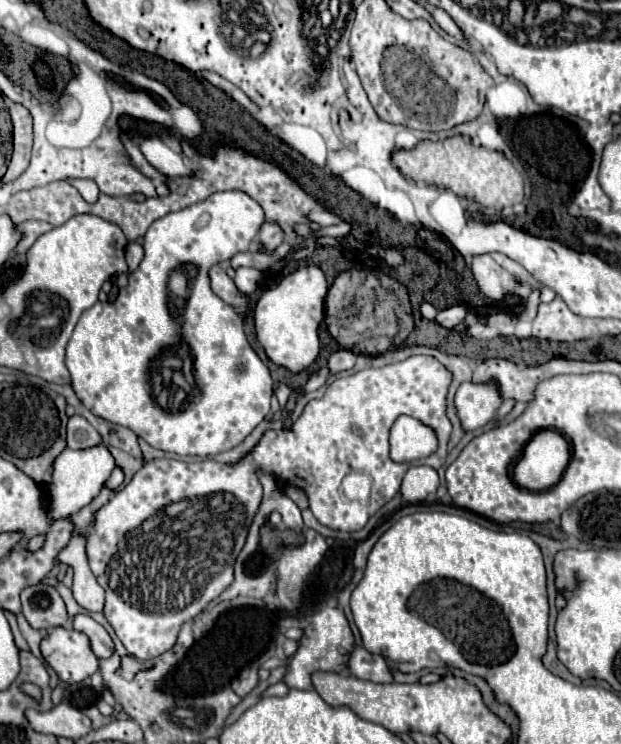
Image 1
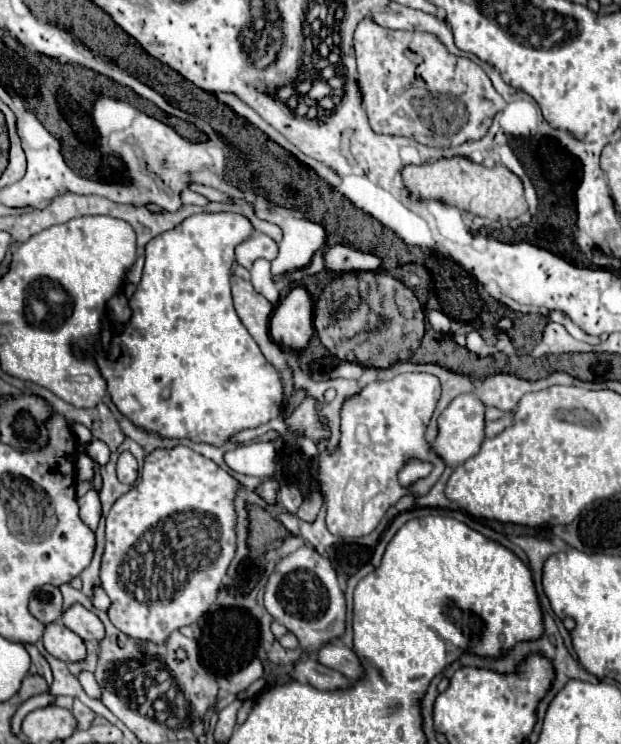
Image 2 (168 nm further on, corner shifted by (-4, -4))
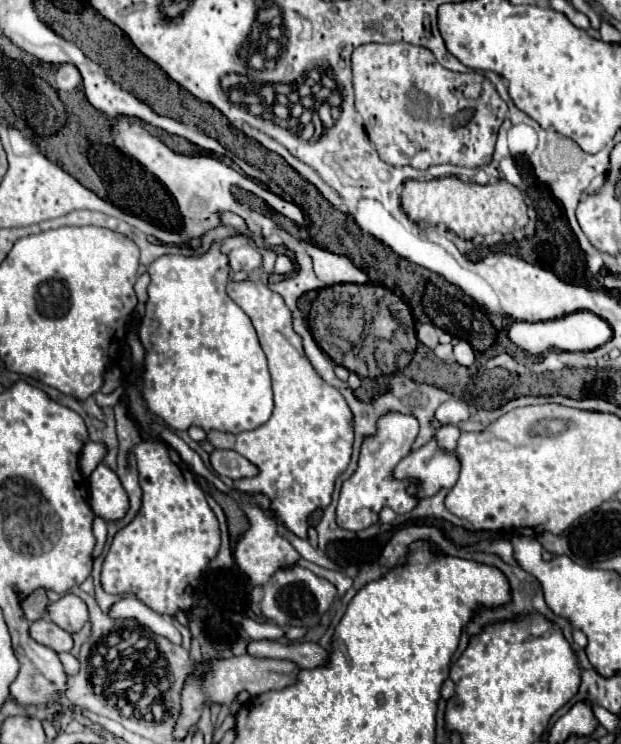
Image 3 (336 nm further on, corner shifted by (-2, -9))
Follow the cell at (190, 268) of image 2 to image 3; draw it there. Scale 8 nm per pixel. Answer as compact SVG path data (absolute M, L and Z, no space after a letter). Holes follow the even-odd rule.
M214 242L208 252L198 254L198 256L182 256L182 254L164 254L160 258L156 258L150 266L148 266L148 274L152 278L150 286L148 286L148 302L145 304L145 314L140 324L140 342L146 350L144 356L144 368L142 370L132 370L130 372L130 380L136 382L136 378L140 378L140 394L146 402L148 412L156 414L158 418L164 420L164 424L170 430L188 430L190 426L198 426L202 430L218 430L218 432L228 432L228 434L240 434L240 432L248 432L252 428L258 428L260 424L266 424L268 418L272 416L274 410L274 402L272 402L272 386L270 386L270 374L268 374L268 364L266 364L266 356L258 344L256 332L252 328L252 322L248 320L248 316L244 314L244 310L228 296L226 292L226 282L230 276L230 264L228 264L228 256L222 252L222 244Z

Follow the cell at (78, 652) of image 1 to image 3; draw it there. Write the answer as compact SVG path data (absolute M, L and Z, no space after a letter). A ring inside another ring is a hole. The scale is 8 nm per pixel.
M40 618L36 622L30 624L30 636L38 642L38 644L44 644L48 648L52 648L54 652L70 652L74 642L72 642L72 636L62 630L60 626L56 626L52 620L48 618Z

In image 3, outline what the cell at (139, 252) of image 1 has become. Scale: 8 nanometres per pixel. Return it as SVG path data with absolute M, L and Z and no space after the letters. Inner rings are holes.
M142 274L142 276L138 276L138 280L136 280L136 284L134 284L134 290L136 290L136 296L138 296L138 302L146 302L146 288L148 288L148 284L150 284L150 276L148 274Z

